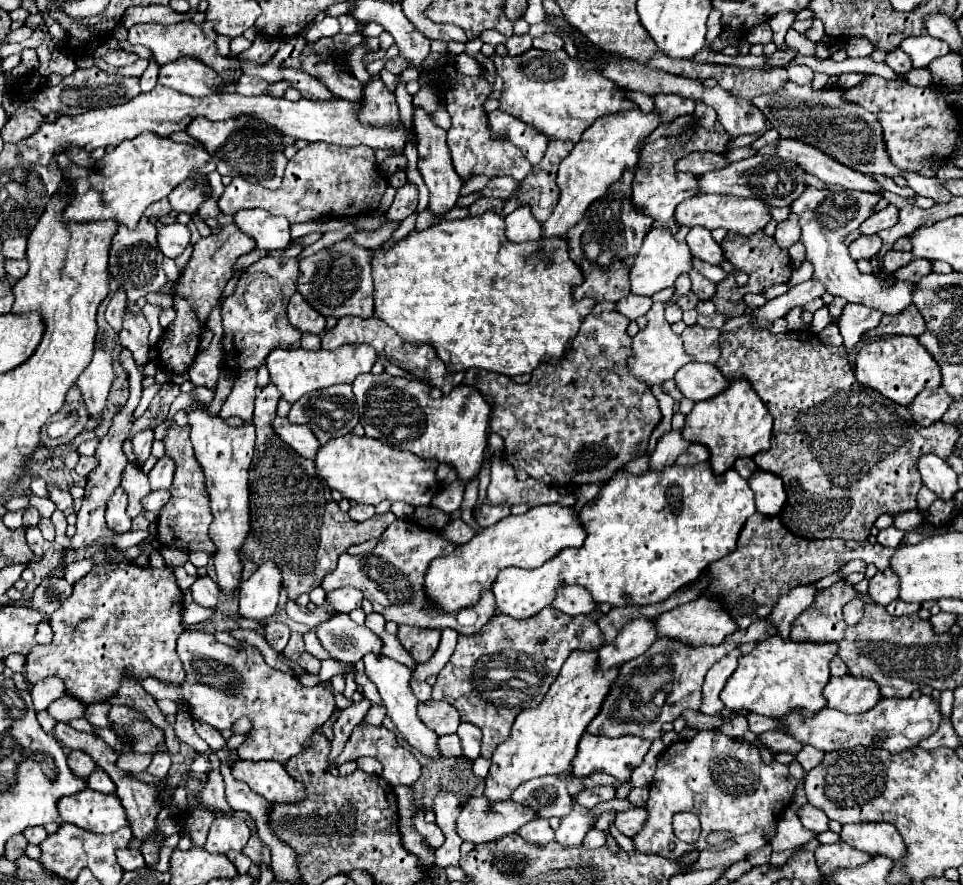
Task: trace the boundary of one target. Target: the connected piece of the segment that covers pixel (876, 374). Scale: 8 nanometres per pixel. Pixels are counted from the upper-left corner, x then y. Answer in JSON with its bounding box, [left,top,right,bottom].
[854,336,942,406]

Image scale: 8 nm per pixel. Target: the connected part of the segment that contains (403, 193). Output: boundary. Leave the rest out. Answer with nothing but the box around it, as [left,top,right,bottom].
[386,182,418,222]

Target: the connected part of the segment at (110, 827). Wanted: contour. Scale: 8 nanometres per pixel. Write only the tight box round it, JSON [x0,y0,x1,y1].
[58,788,128,834]

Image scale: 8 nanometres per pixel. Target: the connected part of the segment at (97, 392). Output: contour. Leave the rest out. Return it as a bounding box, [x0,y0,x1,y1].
[76,348,114,416]

